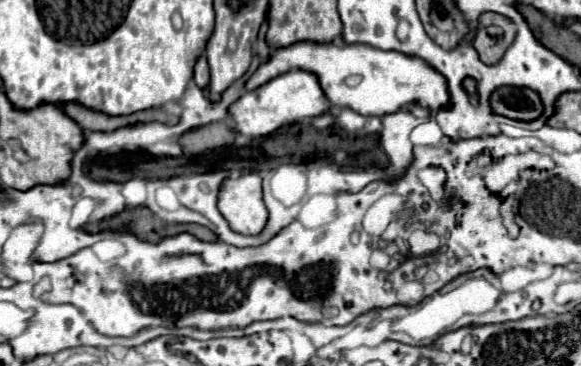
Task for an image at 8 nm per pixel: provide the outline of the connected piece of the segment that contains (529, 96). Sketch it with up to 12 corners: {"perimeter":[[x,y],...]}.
{"perimeter":[[501,87],[491,95],[495,113],[531,121],[543,113],[531,89]]}

